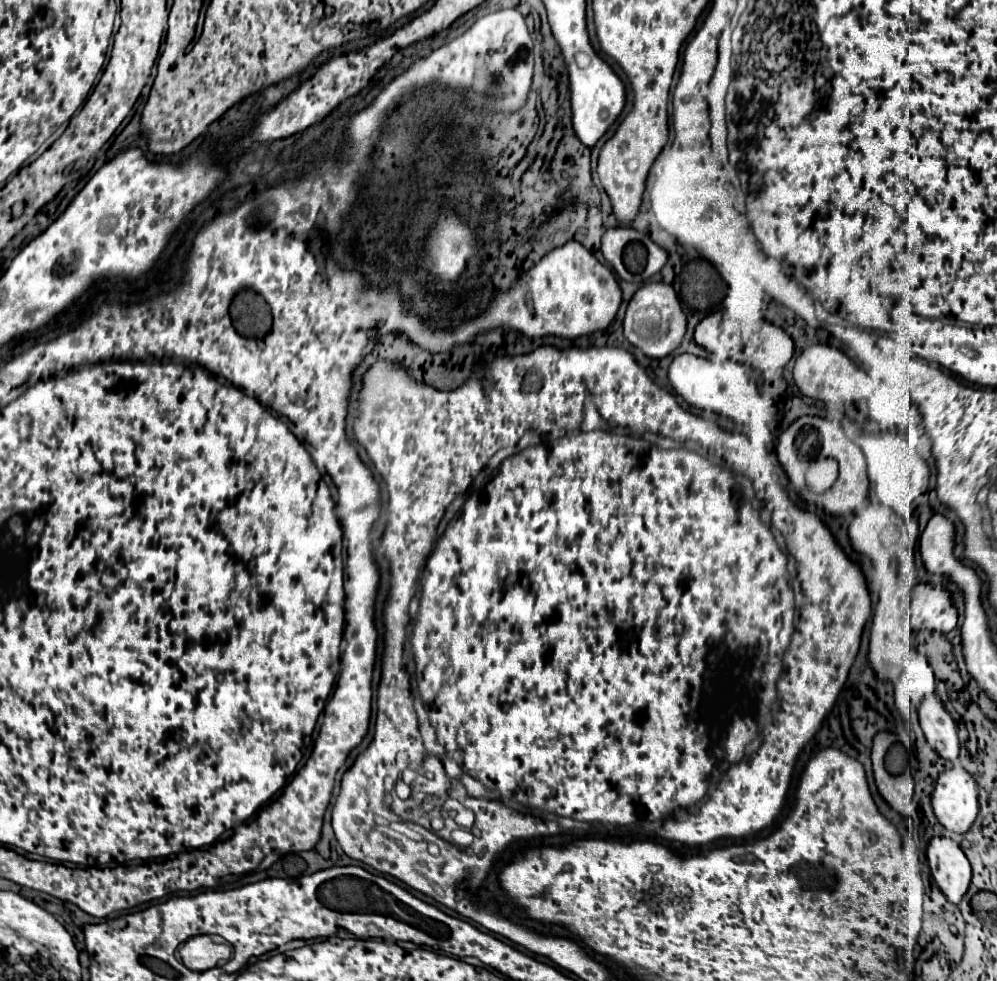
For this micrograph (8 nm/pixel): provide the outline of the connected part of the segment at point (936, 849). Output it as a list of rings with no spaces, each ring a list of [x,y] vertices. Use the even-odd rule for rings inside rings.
[[[934,837],[926,849],[930,875],[940,893],[952,905],[958,905],[968,891],[972,869],[960,845],[948,837]]]

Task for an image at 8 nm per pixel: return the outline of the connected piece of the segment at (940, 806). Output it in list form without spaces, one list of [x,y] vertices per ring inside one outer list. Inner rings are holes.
[[[958,763],[938,777],[932,793],[932,809],[938,823],[948,831],[970,831],[978,815],[978,785]]]

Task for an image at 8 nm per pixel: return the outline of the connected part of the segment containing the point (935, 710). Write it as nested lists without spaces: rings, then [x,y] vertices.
[[[936,695],[930,697],[930,701],[924,701],[918,709],[920,713],[920,727],[926,735],[928,745],[948,761],[958,759],[960,743],[958,743],[958,733],[956,733],[956,723],[940,703]]]

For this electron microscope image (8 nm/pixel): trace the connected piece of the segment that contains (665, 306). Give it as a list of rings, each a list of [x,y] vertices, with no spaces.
[[[646,283],[642,285],[628,303],[624,317],[624,337],[630,345],[640,349],[646,357],[662,359],[670,355],[684,339],[688,321],[677,293],[666,283]]]

